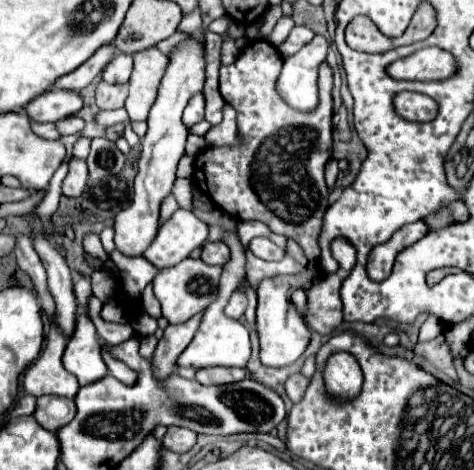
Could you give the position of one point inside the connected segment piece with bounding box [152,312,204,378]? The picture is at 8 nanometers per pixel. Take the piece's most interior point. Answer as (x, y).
(176, 338)

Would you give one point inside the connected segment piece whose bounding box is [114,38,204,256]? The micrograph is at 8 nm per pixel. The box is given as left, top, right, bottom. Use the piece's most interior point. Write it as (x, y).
(163, 146)

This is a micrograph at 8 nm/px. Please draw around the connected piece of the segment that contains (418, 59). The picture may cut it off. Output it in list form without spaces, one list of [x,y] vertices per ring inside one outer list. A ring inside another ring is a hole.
[[[423,48],[392,62],[386,72],[394,80],[442,80],[456,70],[452,54],[440,48]]]

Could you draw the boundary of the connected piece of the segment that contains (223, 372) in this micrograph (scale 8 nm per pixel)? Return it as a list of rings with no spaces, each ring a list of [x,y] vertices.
[[[210,366],[196,370],[196,380],[200,384],[232,384],[246,378],[244,368],[226,368],[226,366]]]

